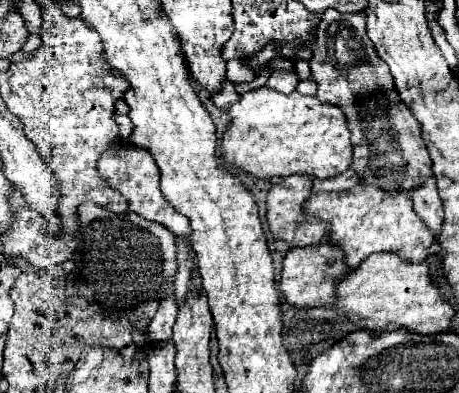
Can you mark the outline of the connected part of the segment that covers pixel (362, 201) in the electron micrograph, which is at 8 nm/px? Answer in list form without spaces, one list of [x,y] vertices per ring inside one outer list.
[[[357,184],[343,192],[317,192],[305,202],[305,216],[331,224],[329,240],[341,246],[349,268],[357,268],[375,252],[399,252],[409,262],[421,262],[441,252],[437,236],[415,214],[413,200],[407,192],[385,192],[379,186],[367,184]]]

